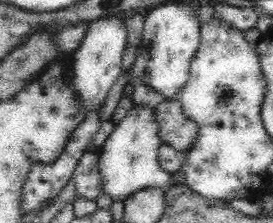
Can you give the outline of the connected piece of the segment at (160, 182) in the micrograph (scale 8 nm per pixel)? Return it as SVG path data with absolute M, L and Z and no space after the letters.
M134 104L132 111L115 127L103 146L96 151L96 171L99 175L100 195L109 197L111 201L123 201L130 199L134 193L142 189L160 188L167 190L172 183L172 175L162 171L157 158L158 149L161 147L161 141L158 137L158 126L154 121L153 109Z

